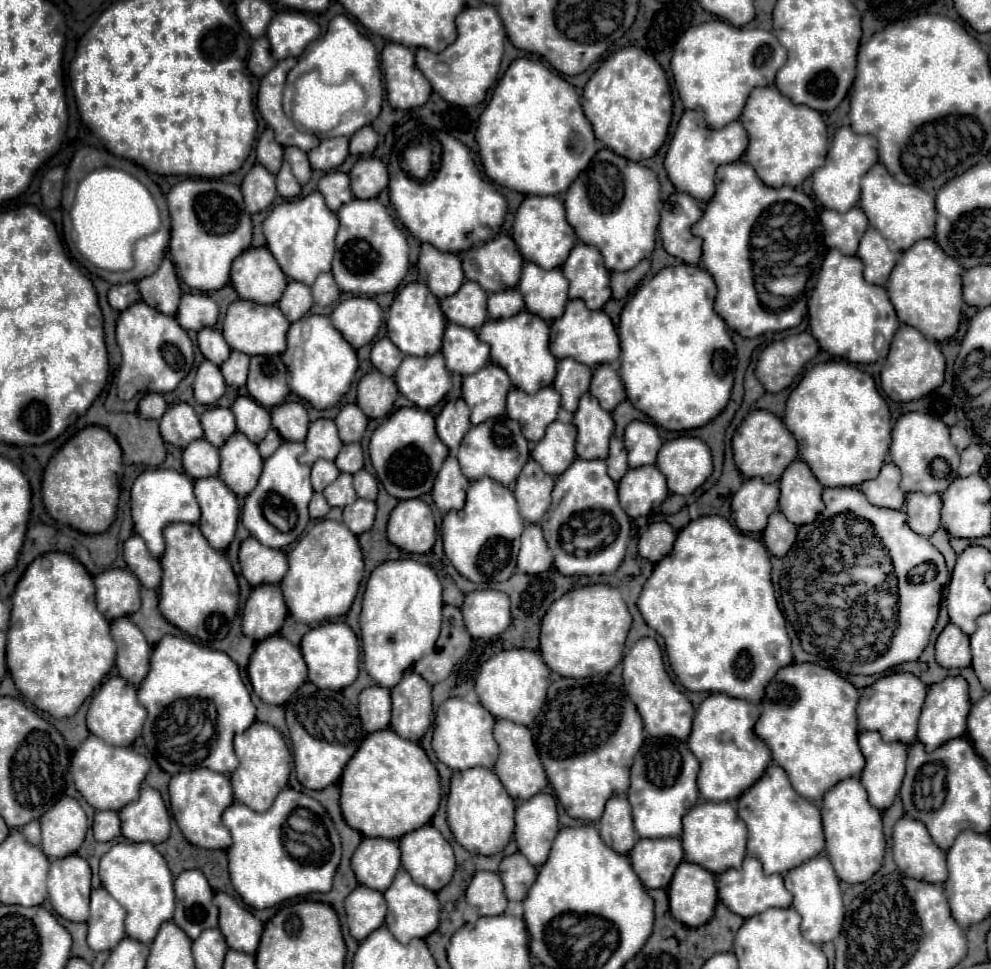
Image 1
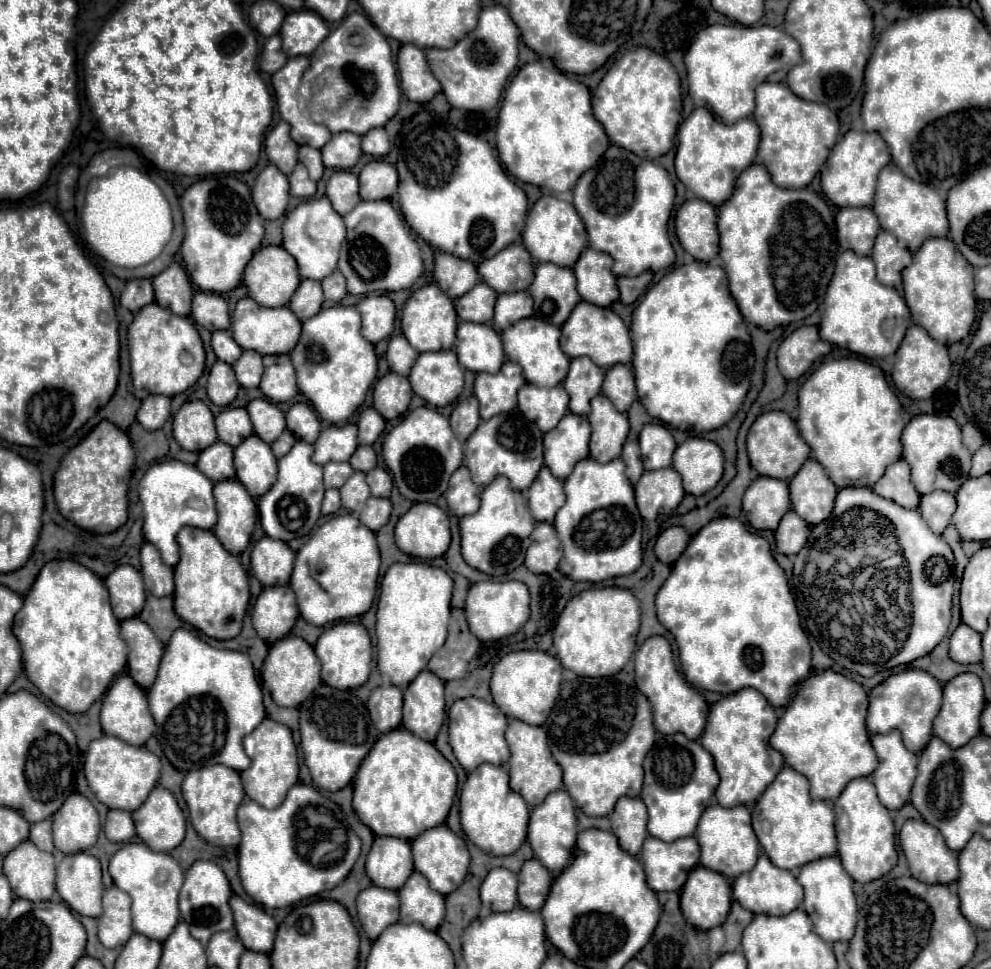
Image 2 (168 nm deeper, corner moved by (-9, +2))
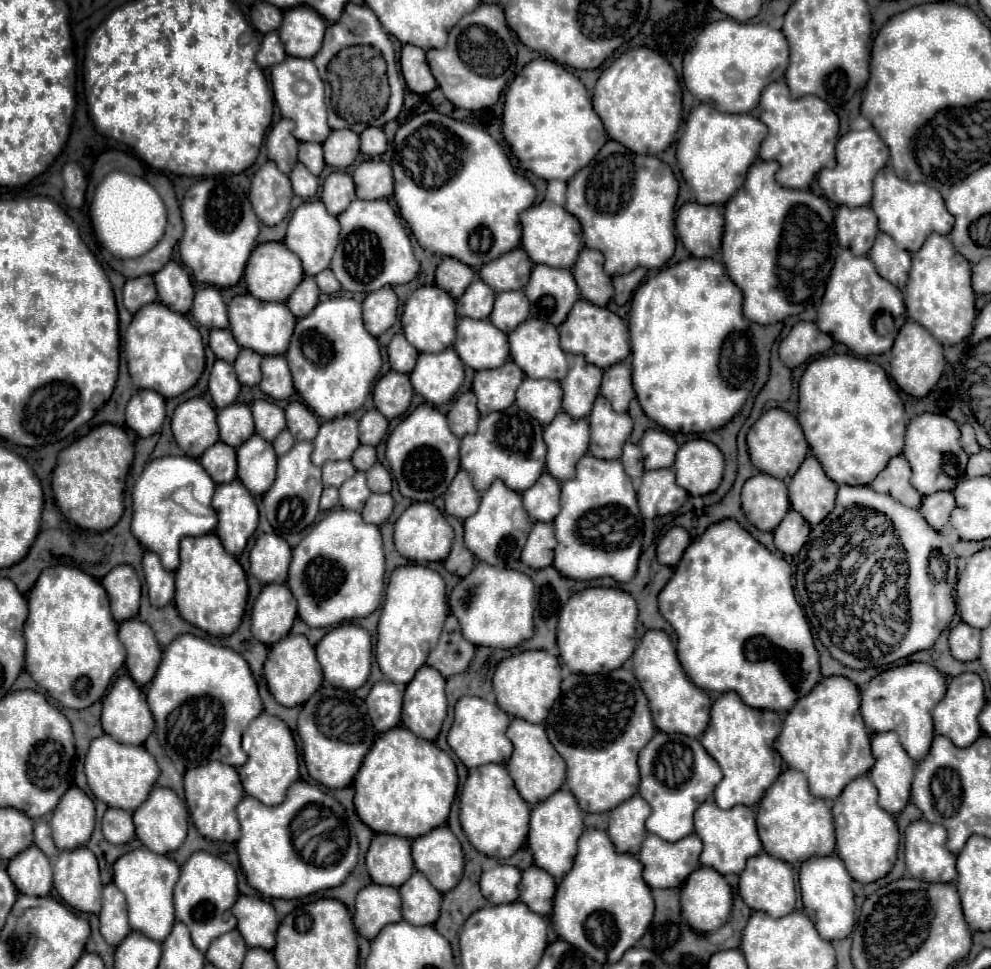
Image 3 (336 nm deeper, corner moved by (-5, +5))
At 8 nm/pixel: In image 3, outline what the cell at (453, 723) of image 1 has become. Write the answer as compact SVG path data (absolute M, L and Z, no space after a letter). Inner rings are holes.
M477 696L459 698L453 712L455 712L455 718L453 718L453 726L449 730L447 742L467 768L483 766L489 762L497 762L497 764L507 762L507 758L511 756L511 742L505 736L505 730L511 722L511 716L507 712L503 712L497 704L491 704Z

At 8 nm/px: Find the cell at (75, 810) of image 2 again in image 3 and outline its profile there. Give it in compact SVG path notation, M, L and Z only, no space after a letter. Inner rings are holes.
M71 786L53 810L49 826L57 848L73 850L85 846L95 826L95 806L91 798L77 786Z

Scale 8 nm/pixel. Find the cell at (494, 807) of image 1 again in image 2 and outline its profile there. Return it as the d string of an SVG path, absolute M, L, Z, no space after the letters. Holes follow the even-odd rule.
M483 763L467 775L461 797L461 825L471 843L489 855L513 855L527 837L529 807L519 793L509 787L509 773L497 765Z

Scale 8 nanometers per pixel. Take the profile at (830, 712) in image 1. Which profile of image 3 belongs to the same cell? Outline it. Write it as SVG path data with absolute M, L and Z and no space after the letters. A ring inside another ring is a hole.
M843 676L823 678L809 694L795 702L775 738L775 750L789 768L805 774L809 790L817 798L835 800L847 782L867 774L875 764L871 758L869 734L859 714L859 702L859 688L851 680Z

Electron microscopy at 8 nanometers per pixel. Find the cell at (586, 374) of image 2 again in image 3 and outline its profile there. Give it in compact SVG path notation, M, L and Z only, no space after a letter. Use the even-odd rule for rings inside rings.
M575 356L569 374L561 380L563 410L567 410L573 418L585 418L599 394L601 376L601 368L589 364L583 356Z

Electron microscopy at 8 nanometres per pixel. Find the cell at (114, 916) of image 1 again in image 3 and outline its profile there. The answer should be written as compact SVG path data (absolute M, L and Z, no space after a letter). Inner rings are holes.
M107 884L103 888L103 908L99 912L99 920L101 920L101 936L111 946L117 946L129 934L125 898L115 884Z

